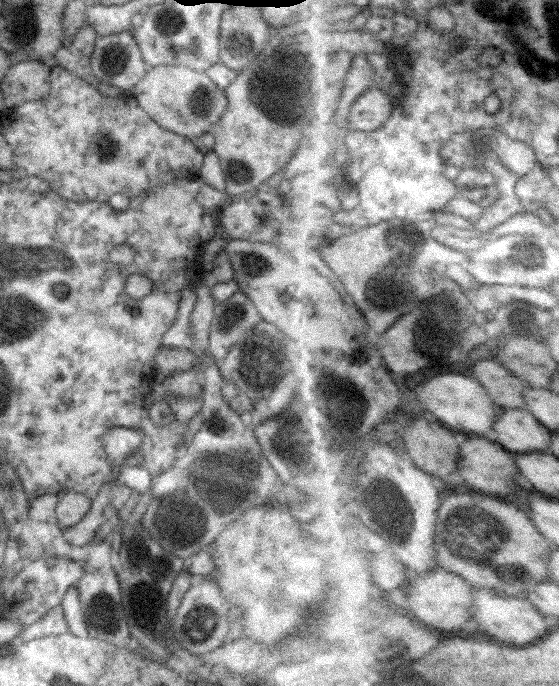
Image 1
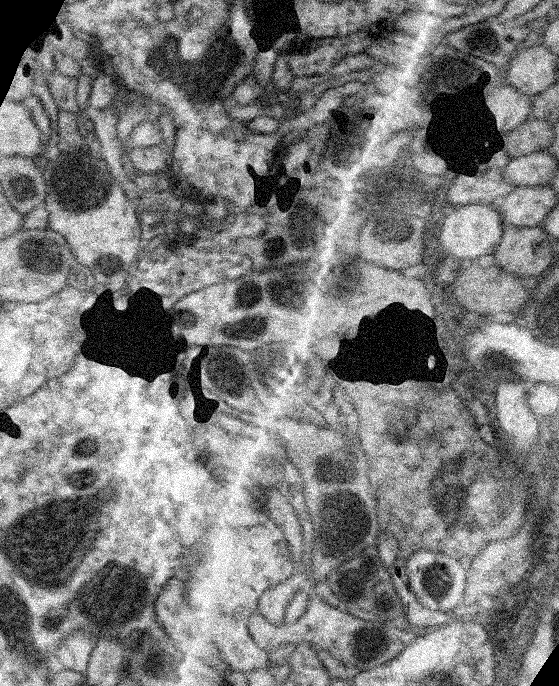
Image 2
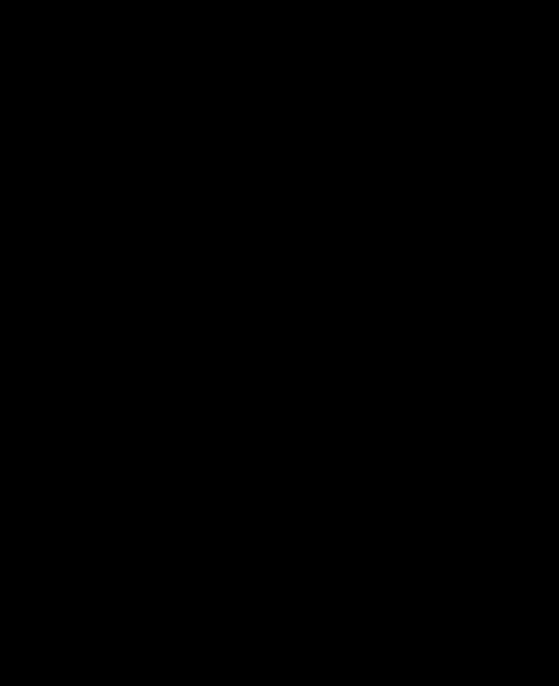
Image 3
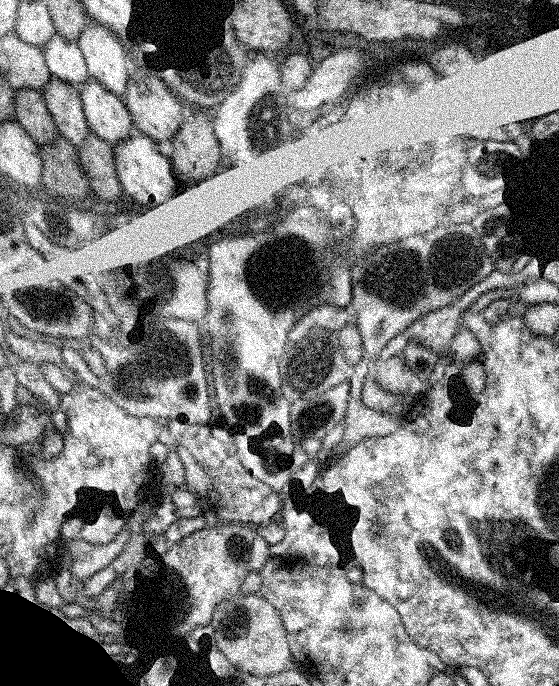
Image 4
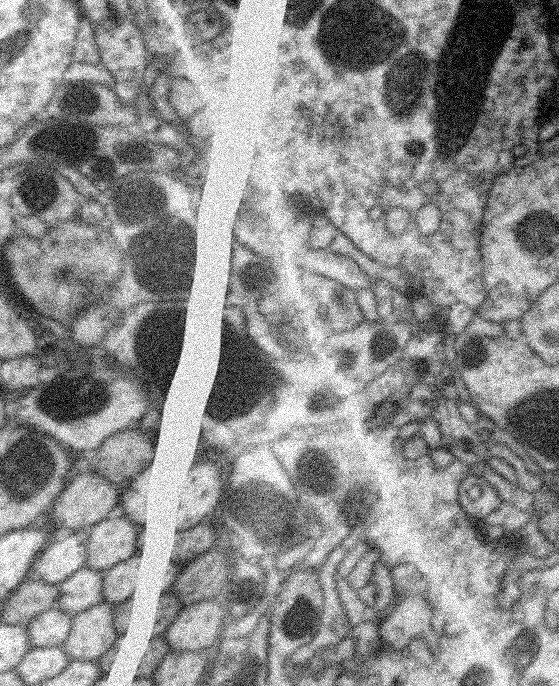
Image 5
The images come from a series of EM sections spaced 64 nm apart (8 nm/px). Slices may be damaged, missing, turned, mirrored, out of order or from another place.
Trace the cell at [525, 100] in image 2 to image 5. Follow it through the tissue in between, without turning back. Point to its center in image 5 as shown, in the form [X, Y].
[199, 625]

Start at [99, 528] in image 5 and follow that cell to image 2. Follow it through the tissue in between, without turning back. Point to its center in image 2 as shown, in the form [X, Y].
[527, 205]

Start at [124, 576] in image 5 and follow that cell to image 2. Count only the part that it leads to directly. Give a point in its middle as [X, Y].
[538, 167]

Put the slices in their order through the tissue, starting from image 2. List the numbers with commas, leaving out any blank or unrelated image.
2, 4, 1, 5

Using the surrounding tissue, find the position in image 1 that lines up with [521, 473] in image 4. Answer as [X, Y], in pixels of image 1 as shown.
[34, 383]

